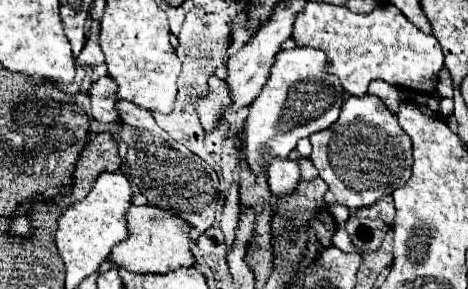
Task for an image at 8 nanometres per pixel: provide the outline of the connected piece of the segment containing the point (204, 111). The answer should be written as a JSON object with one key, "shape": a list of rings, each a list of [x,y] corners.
{"shape":[[[212,76],[210,78],[210,90],[204,98],[198,100],[196,104],[196,110],[198,110],[198,116],[200,116],[200,122],[204,126],[206,132],[212,132],[220,120],[222,120],[222,112],[228,104],[232,104],[232,94],[228,92],[228,84],[224,84],[224,80]]]}

